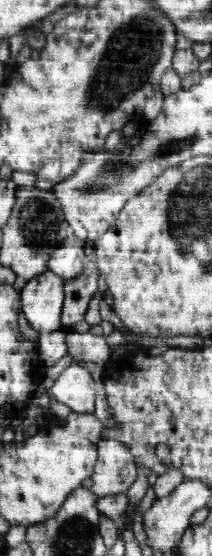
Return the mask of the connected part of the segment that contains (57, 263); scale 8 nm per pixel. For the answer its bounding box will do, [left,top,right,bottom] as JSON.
[48,236,86,281]

